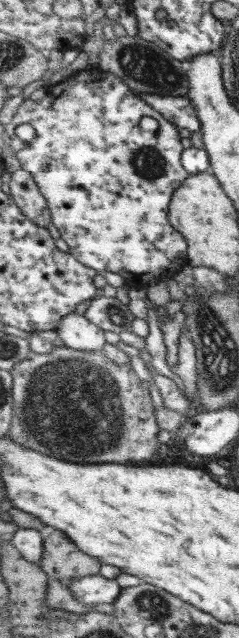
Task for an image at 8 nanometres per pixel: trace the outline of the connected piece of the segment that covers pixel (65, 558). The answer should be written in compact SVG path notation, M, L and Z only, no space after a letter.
M54 528L45 538L44 556L38 566L68 587L74 579L100 575L103 565L101 559L90 556L61 530Z

